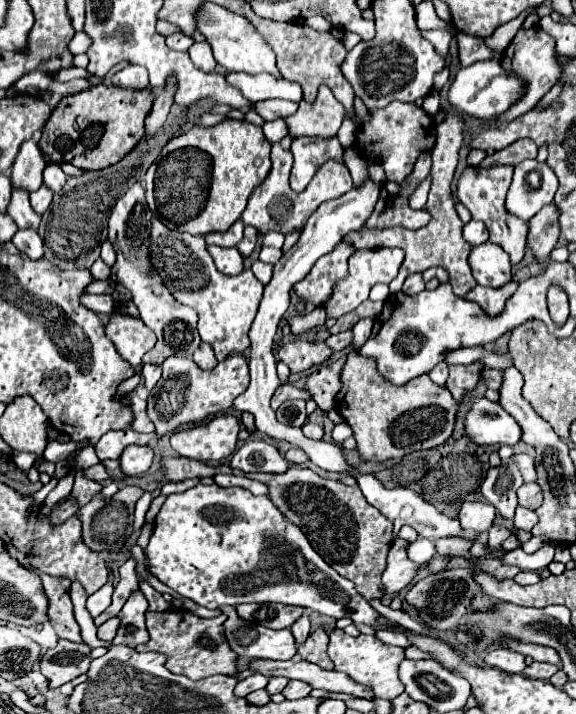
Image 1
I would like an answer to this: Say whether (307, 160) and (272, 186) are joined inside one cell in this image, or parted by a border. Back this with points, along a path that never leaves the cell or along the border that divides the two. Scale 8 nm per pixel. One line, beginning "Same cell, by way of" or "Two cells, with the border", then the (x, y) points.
Two cells, with the border (290, 150), (294, 157), (294, 165), (290, 174), (290, 186), (291, 189), (293, 191), (296, 191), (297, 193)

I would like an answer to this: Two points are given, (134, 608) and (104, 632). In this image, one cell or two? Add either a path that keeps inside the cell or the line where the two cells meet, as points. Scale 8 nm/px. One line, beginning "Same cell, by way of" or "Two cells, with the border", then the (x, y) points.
Two cells, with the border (113, 642), (115, 635), (117, 635), (118, 626), (120, 626), (121, 624), (121, 616), (119, 615)

